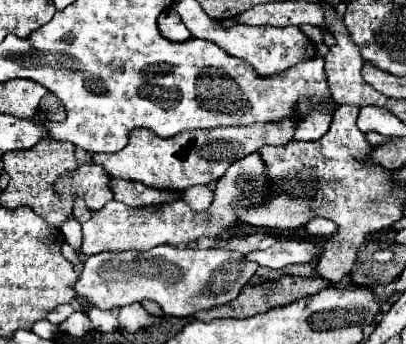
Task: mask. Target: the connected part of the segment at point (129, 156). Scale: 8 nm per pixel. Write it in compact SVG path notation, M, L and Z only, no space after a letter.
M284 118L280 122L268 122L268 124L250 124L250 126L232 126L232 128L216 128L196 134L178 134L176 138L160 138L152 134L150 130L136 128L128 136L128 144L114 154L94 154L92 160L96 164L102 164L104 170L112 178L142 182L150 188L158 190L172 190L172 192L184 192L190 186L196 184L212 184L218 182L228 166L234 160L240 160L252 152L258 152L260 146L284 146L292 140L296 128L296 120Z

